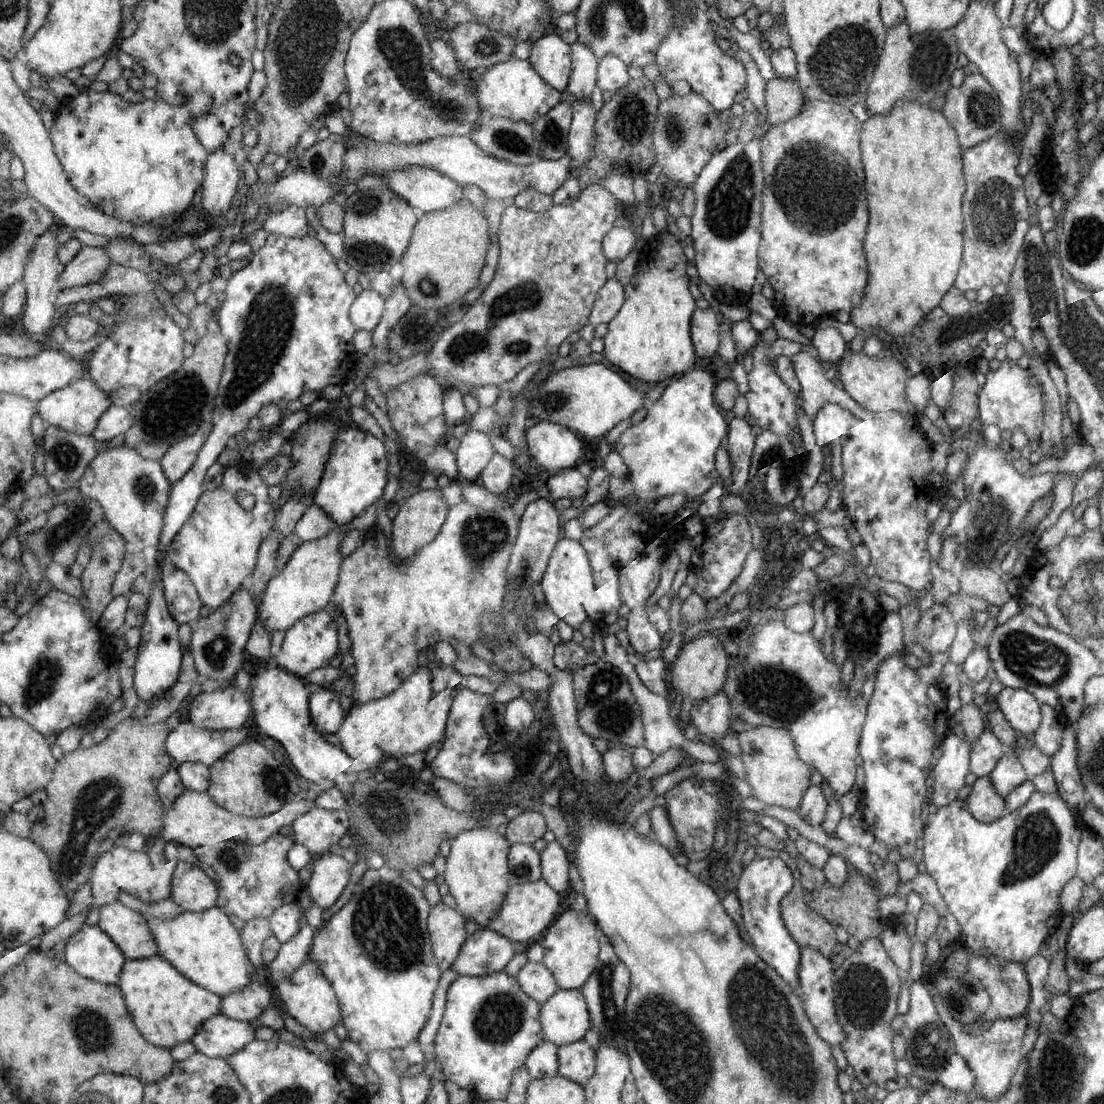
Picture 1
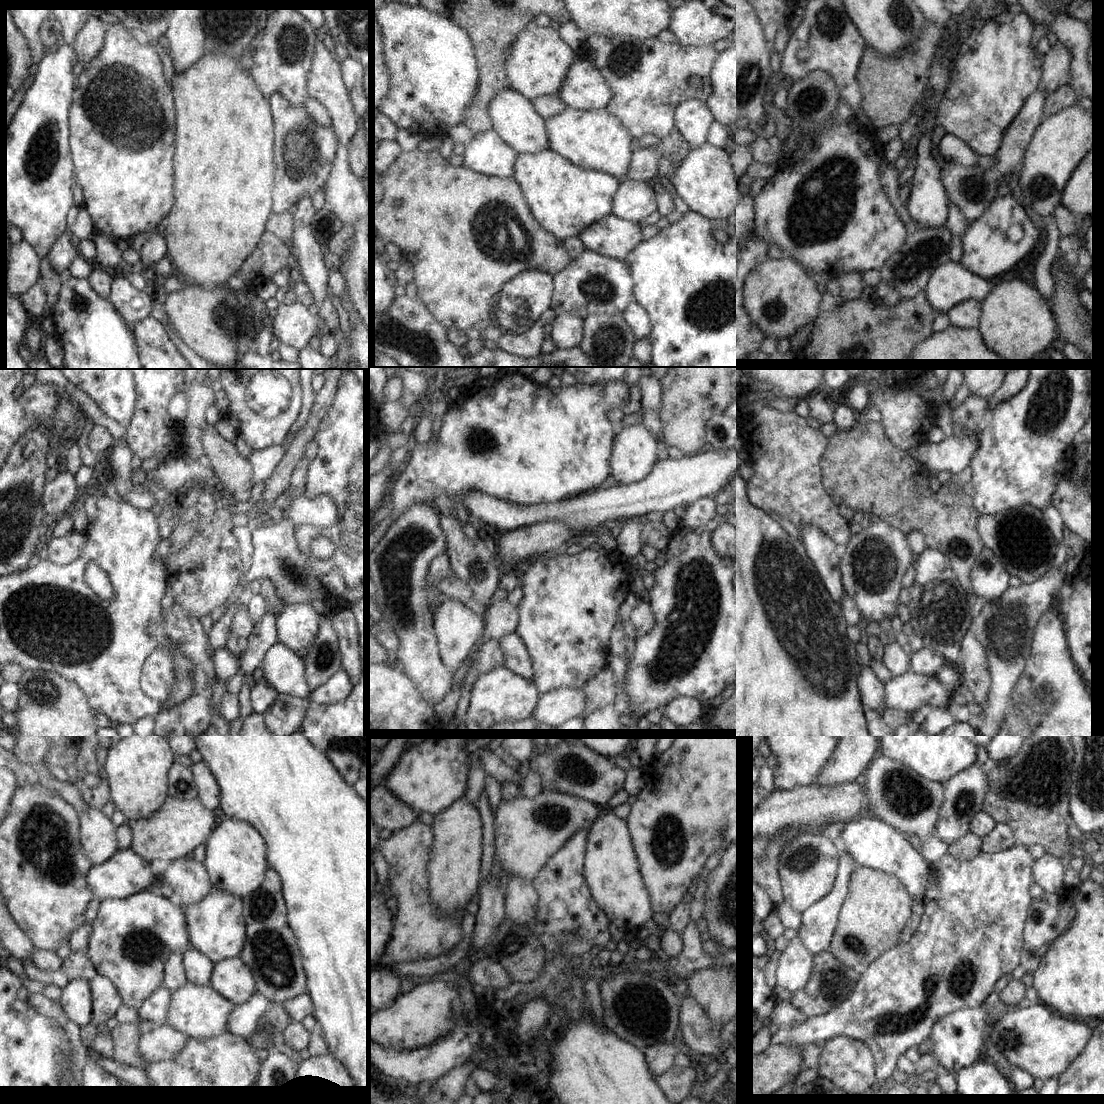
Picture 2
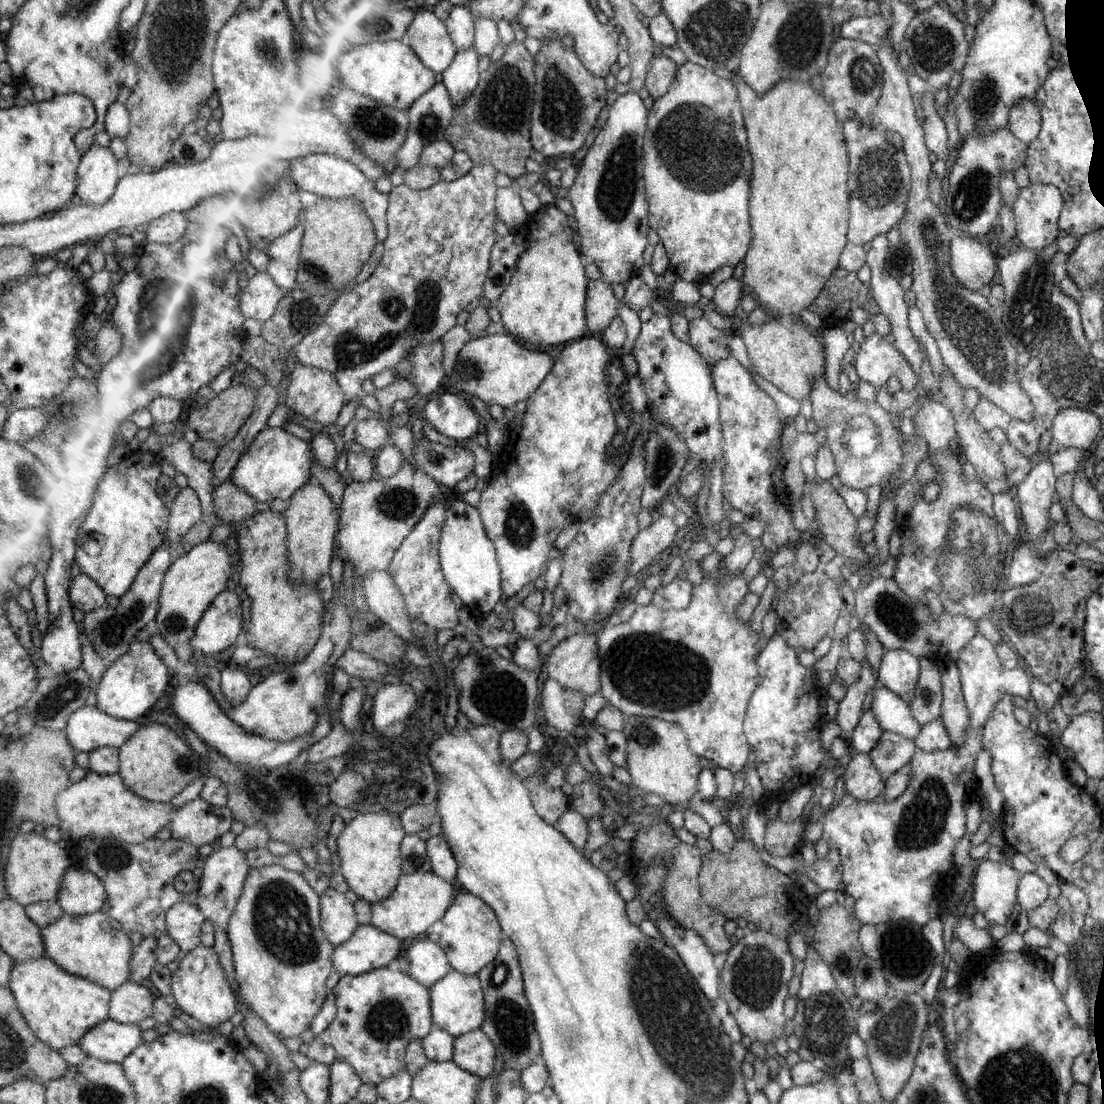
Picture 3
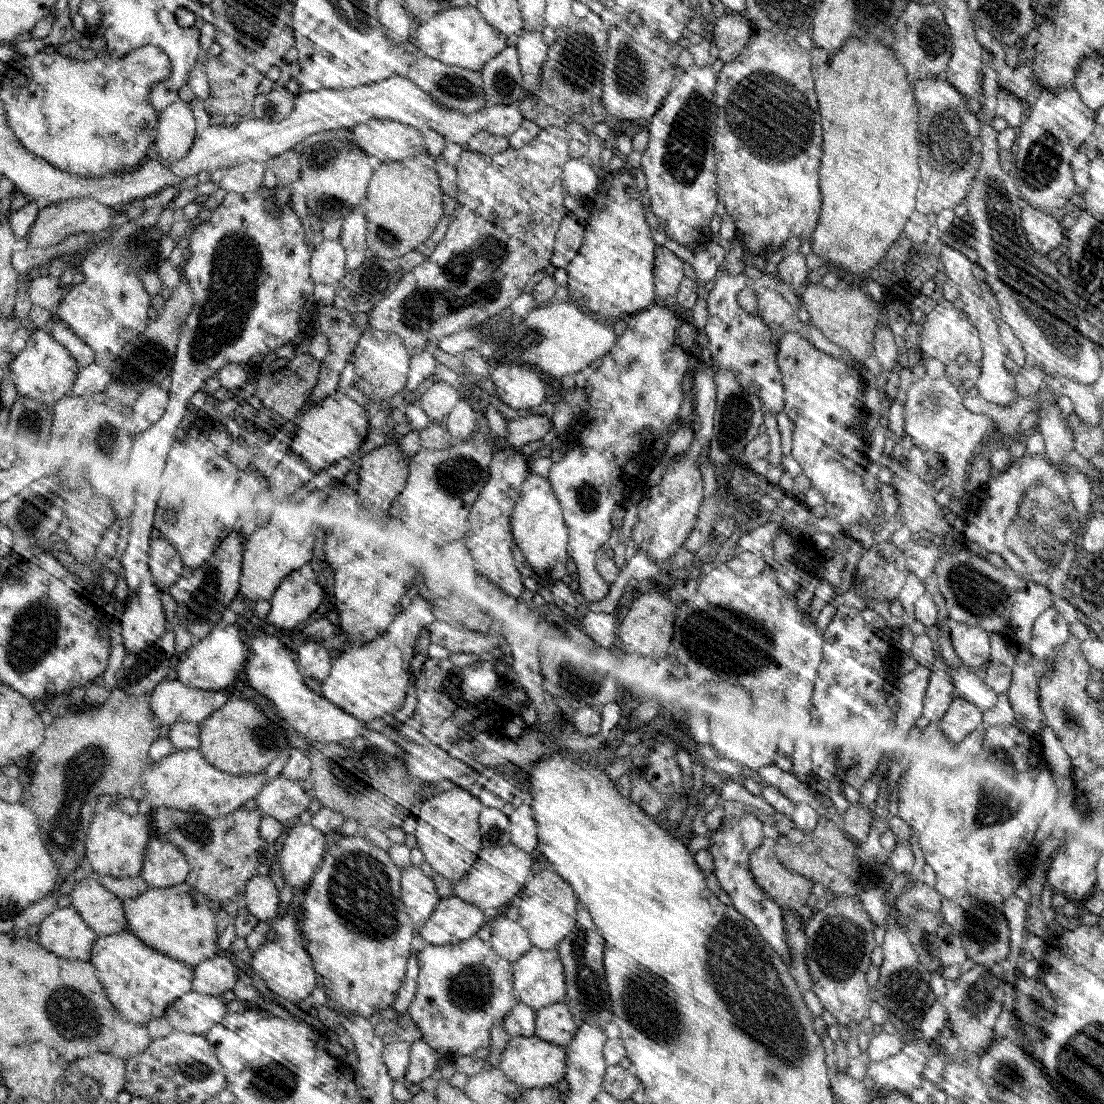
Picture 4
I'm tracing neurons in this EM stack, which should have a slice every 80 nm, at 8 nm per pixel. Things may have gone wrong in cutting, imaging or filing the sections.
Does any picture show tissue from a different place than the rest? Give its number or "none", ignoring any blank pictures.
none

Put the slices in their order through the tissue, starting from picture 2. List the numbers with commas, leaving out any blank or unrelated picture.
2, 3, 4, 1

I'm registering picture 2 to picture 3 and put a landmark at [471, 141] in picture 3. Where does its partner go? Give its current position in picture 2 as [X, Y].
[1010, 812]

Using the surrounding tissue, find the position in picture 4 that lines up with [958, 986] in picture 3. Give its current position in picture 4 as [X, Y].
[1037, 959]

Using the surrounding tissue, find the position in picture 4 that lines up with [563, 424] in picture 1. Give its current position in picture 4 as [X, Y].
[527, 367]

